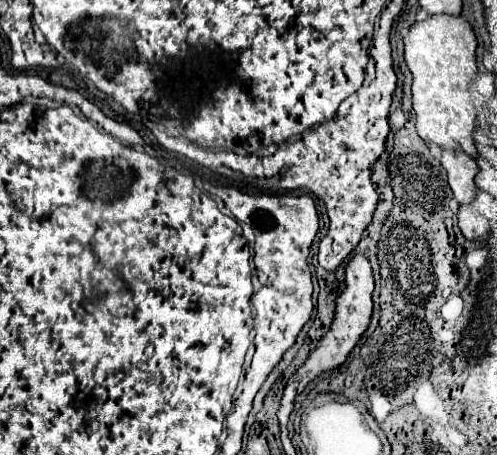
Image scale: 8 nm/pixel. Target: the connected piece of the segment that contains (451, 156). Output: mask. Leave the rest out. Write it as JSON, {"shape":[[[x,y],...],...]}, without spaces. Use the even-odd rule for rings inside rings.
{"shape":[[[442,151],[440,163],[448,173],[448,185],[458,205],[472,203],[478,193],[478,187],[474,185],[474,177],[478,173],[476,161],[470,159],[464,151]]]}

